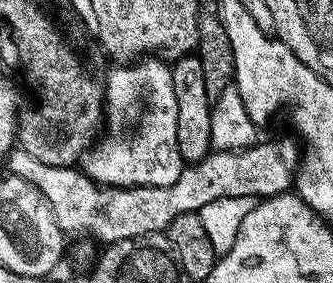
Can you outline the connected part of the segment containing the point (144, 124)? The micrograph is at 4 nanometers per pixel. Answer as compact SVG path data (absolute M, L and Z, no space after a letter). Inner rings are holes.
M143 57L130 65L115 65L110 71L111 68L105 75L105 130L97 145L82 158L83 174L105 187L173 185L181 177L185 164L177 149L177 96L173 93L170 66L162 59Z

